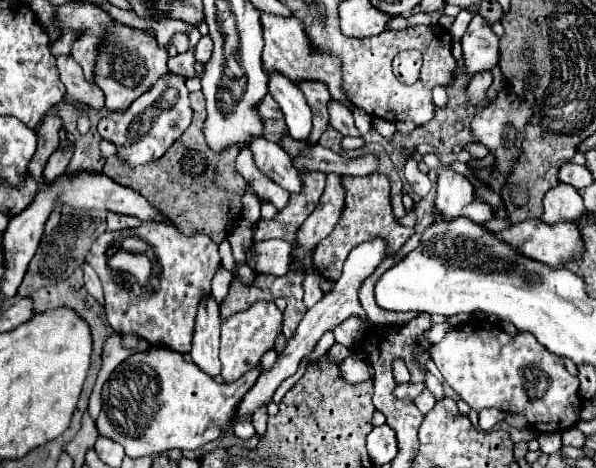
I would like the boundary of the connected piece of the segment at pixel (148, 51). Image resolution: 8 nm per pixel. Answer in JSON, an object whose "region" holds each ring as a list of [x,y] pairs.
{"region":[[[122,23],[110,27],[110,33],[106,35],[104,45],[100,47],[98,61],[96,61],[96,85],[106,95],[106,107],[110,111],[126,111],[132,101],[136,101],[142,93],[146,93],[162,75],[168,73],[166,61],[168,61],[168,49],[171,45],[183,45],[183,52],[189,49],[189,39],[184,33],[176,33],[169,43],[158,45],[156,37],[152,33],[126,27]]]}

